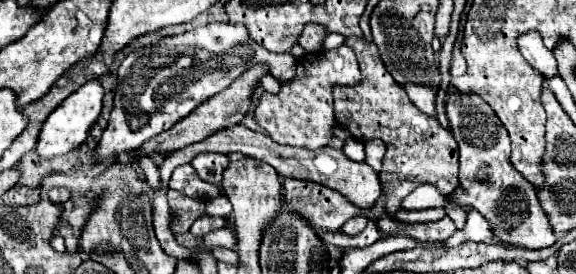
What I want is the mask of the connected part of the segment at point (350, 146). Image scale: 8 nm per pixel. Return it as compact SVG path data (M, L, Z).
M354 137L344 139L342 151L346 153L346 157L354 157L354 161L364 161L364 143Z

